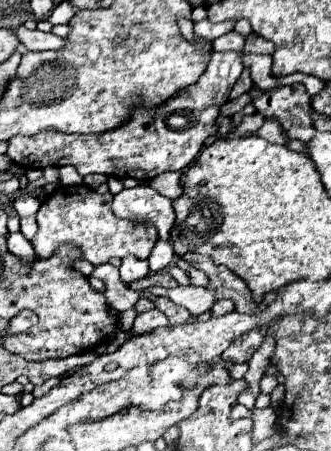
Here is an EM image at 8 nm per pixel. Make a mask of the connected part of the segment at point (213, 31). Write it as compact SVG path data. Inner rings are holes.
M201 20L201 22L195 22L195 34L213 42L215 38L231 32L233 26L235 26L235 20L225 20L225 22L219 22L219 24L213 24L209 20Z

